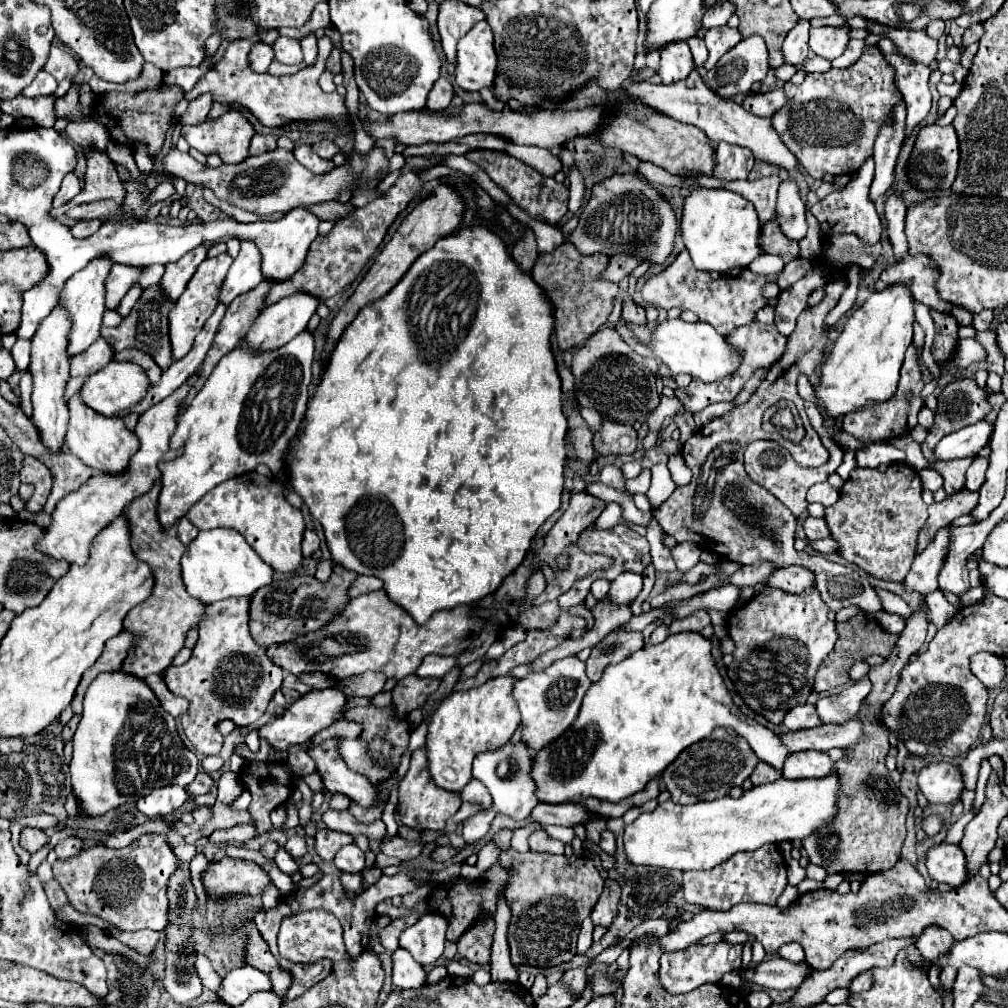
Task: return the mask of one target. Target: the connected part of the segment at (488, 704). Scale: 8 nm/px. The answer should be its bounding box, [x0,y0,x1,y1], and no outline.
[427,677,519,793]

